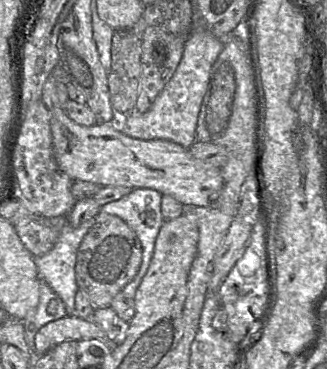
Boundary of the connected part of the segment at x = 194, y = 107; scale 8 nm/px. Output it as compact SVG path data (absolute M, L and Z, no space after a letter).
M205 27L192 28L186 40L181 61L179 62L171 79L155 99L151 108L145 113L136 112L134 108L134 110L127 115L117 115L115 111L114 119L109 123L104 124L110 124L115 129L122 131L127 136L133 138L142 140L169 140L185 148L189 148L195 141L197 141L196 128L200 107L208 87L211 68L221 53L223 46L223 41L215 37Z

